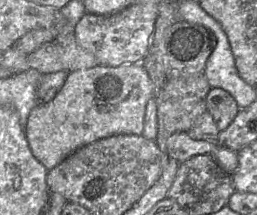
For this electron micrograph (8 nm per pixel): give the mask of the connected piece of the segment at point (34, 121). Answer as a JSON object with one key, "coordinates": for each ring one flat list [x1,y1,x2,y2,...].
{"coordinates":[[141,63,117,67,97,65,68,73,62,88,46,103,39,102,30,112,25,136,34,157,49,171,80,147,118,134,141,135,147,102,156,96,155,86]]}

